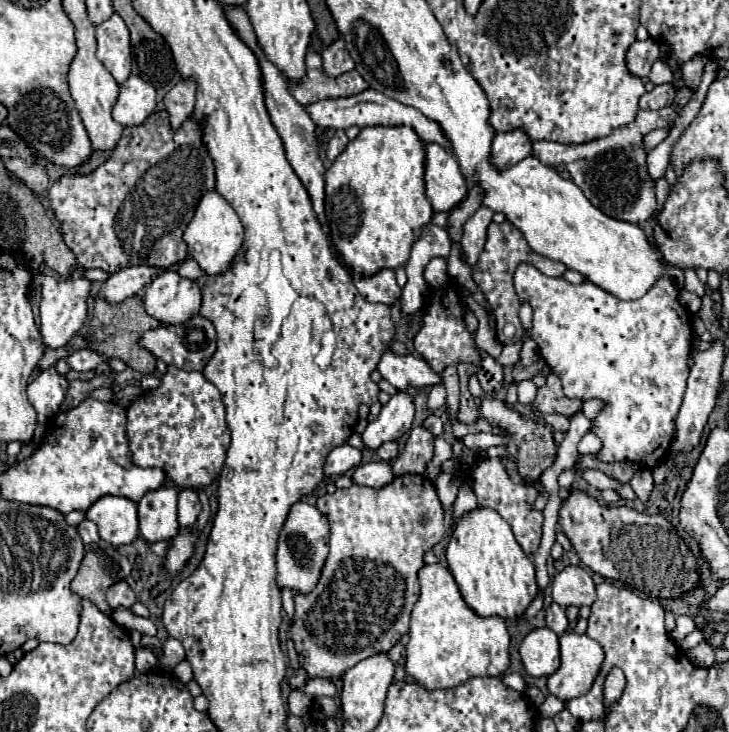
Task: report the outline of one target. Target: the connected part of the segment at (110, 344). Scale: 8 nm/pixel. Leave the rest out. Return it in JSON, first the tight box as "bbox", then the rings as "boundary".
{"bbox":[91,295,163,373],"boundary":[[[133,295],[133,297],[127,297],[125,301],[117,303],[117,305],[111,305],[109,301],[105,299],[97,299],[95,301],[95,307],[93,307],[93,321],[91,321],[91,349],[99,351],[99,353],[105,353],[107,357],[115,357],[115,359],[121,359],[123,363],[127,363],[131,369],[135,371],[141,371],[141,373],[155,373],[155,365],[157,365],[157,357],[147,351],[145,347],[139,345],[139,339],[145,331],[149,329],[155,329],[163,323],[159,323],[157,319],[153,319],[151,315],[147,317],[147,311],[145,311],[145,305],[143,305],[143,299]]]}

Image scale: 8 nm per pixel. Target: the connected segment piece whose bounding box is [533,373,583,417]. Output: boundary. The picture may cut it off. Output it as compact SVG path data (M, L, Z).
M549 373L547 385L537 391L537 397L535 397L533 405L535 405L537 411L541 411L545 415L547 413L559 413L559 415L571 417L571 415L581 411L583 401L565 397L563 387L561 387L561 379L555 373Z

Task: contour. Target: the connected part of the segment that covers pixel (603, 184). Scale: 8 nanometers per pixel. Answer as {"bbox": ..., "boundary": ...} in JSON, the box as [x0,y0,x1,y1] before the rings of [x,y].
{"bbox":[533,106,677,223],"boundary":[[[665,106],[660,110],[639,110],[633,123],[615,129],[611,135],[603,139],[595,139],[583,145],[535,141],[533,155],[539,161],[543,161],[543,165],[555,171],[569,171],[573,183],[579,185],[585,197],[595,207],[603,209],[603,213],[607,213],[609,217],[631,221],[631,223],[643,223],[649,217],[653,217],[657,201],[655,201],[655,185],[647,173],[647,163],[645,163],[647,153],[641,145],[641,139],[645,133],[653,129],[671,127],[677,116],[671,106]]]}

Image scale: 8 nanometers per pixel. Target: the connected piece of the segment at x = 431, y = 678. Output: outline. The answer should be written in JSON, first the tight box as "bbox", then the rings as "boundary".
{"bbox":[407,563,509,689],"boundary":[[[441,563],[423,565],[417,573],[421,595],[411,611],[407,673],[427,689],[447,689],[477,675],[501,675],[509,667],[509,633],[503,617],[479,617],[461,597],[459,587]]]}

